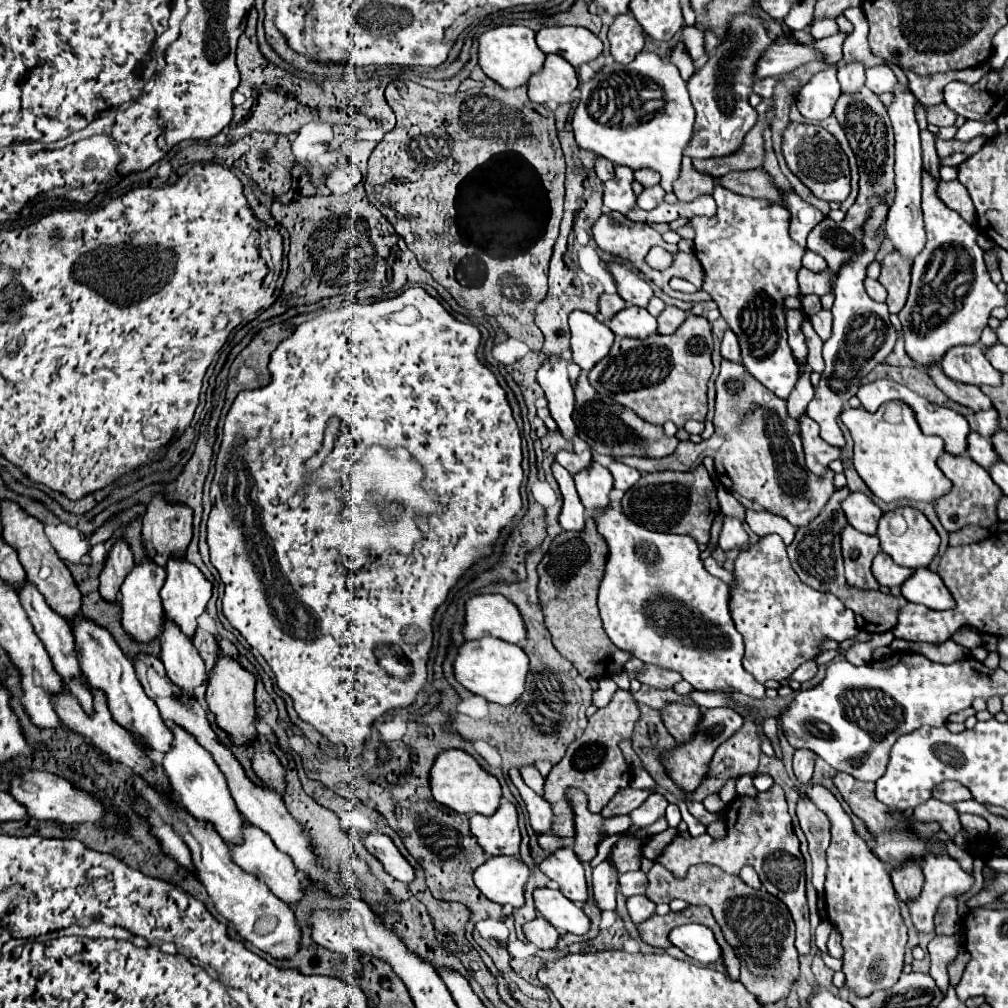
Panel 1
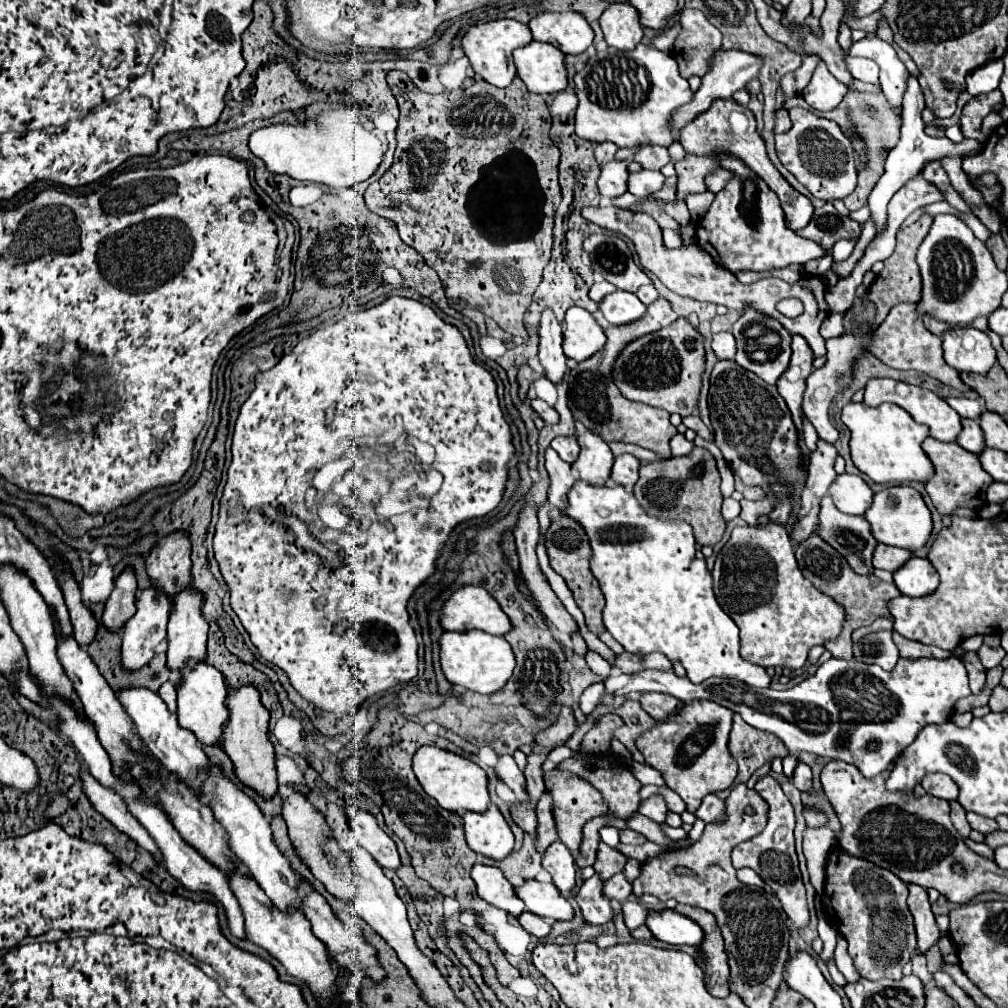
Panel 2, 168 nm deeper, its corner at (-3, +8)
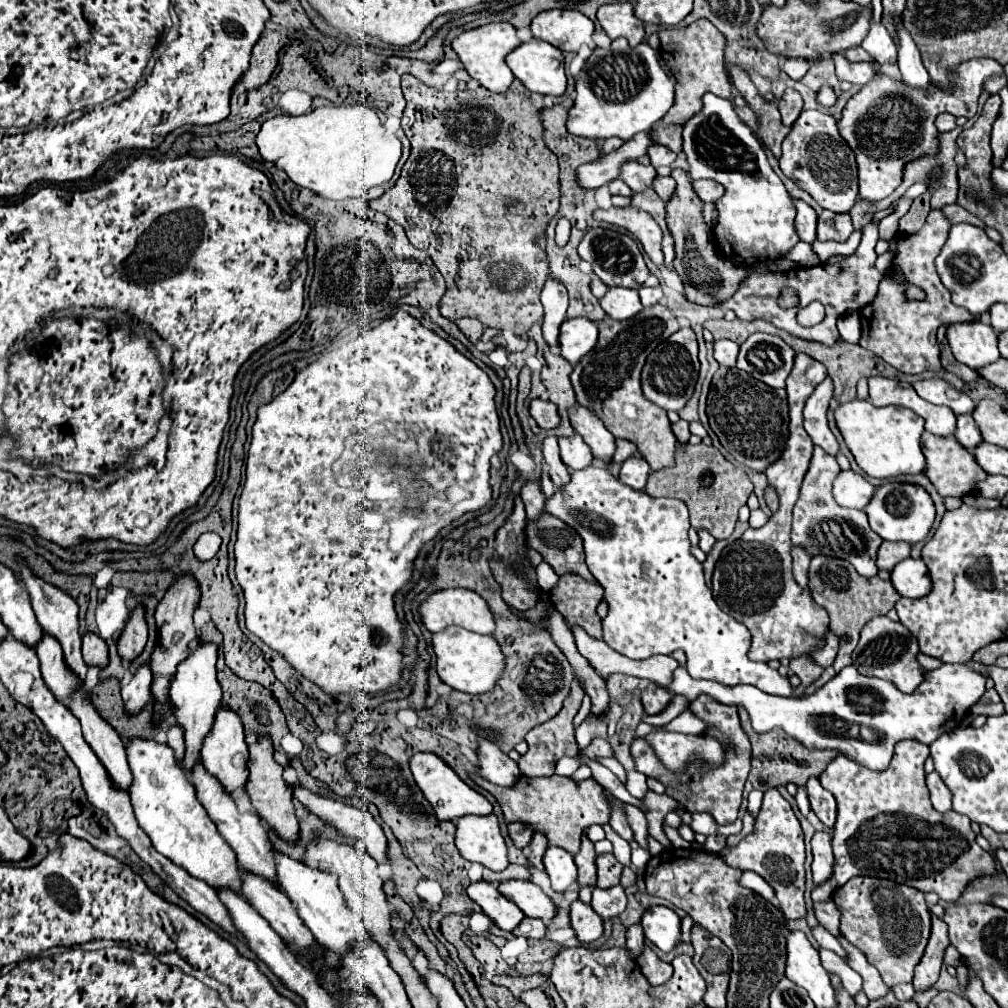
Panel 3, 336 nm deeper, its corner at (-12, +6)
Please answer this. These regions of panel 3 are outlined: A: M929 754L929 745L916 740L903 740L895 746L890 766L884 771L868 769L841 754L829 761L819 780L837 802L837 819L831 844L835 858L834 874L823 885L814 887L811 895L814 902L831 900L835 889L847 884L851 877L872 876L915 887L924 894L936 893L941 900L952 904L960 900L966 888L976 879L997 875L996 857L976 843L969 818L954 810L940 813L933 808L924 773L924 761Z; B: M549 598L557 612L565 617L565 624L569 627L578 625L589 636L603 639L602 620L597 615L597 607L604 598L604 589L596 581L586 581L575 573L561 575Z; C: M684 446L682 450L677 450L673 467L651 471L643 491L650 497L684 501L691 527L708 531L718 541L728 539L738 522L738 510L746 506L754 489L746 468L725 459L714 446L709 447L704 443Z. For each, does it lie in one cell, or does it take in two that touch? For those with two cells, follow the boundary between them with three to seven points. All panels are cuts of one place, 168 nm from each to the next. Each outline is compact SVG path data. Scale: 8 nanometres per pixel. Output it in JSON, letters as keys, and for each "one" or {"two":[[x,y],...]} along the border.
{"A":"one","B":"one","C":"one"}

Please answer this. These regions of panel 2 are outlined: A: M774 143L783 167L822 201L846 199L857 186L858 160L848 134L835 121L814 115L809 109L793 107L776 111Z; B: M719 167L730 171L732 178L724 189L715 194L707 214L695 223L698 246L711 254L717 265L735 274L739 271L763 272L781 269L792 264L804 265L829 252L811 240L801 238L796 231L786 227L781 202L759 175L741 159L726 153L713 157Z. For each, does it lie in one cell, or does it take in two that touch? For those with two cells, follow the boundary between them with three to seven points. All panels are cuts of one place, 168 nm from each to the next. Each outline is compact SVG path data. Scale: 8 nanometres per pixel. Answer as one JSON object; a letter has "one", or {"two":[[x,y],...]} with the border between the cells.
{"A":{"two":[[788,110],[791,122],[790,127],[784,132],[774,134]]},"B":"one"}

